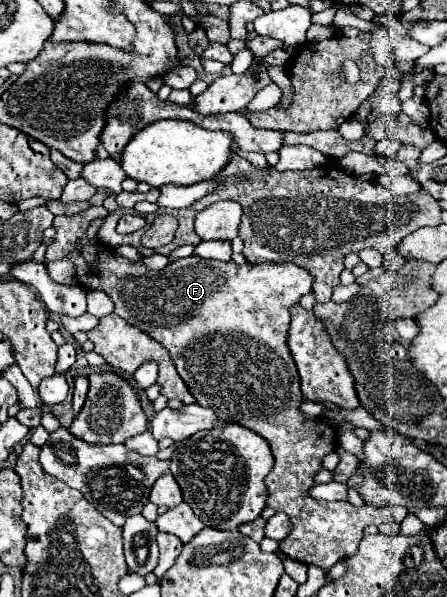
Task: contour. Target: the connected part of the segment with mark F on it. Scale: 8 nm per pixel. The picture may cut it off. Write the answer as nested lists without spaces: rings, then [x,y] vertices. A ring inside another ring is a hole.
[[[104,206],[90,207],[75,215],[62,215],[54,219],[56,237],[54,243],[46,249],[46,261],[56,259],[72,259],[76,267],[76,275],[80,285],[88,289],[104,289],[110,297],[114,297],[116,313],[122,315],[130,325],[146,331],[156,341],[160,341],[168,351],[176,369],[190,393],[200,405],[210,407],[220,421],[238,423],[250,427],[260,437],[270,443],[274,453],[274,469],[266,477],[268,485],[268,507],[274,511],[282,511],[292,519],[292,533],[280,541],[282,553],[290,559],[296,559],[306,565],[316,565],[324,573],[332,569],[340,559],[356,553],[358,543],[364,537],[364,527],[392,523],[392,507],[374,507],[362,505],[356,507],[352,503],[340,501],[320,501],[310,497],[310,489],[316,485],[314,475],[322,469],[322,459],[336,449],[336,429],[330,419],[322,421],[322,417],[306,417],[300,411],[302,391],[300,391],[300,375],[296,371],[296,363],[292,361],[288,349],[288,329],[290,329],[290,309],[298,303],[300,297],[312,291],[314,277],[294,263],[262,263],[262,265],[236,265],[234,261],[218,261],[218,259],[200,259],[198,255],[188,257],[188,263],[170,263],[164,271],[150,271],[146,267],[132,265],[128,259],[112,255],[112,251],[100,241],[86,241],[84,231],[96,218],[107,216]],[[200,345],[200,361],[190,361],[188,353]]]

